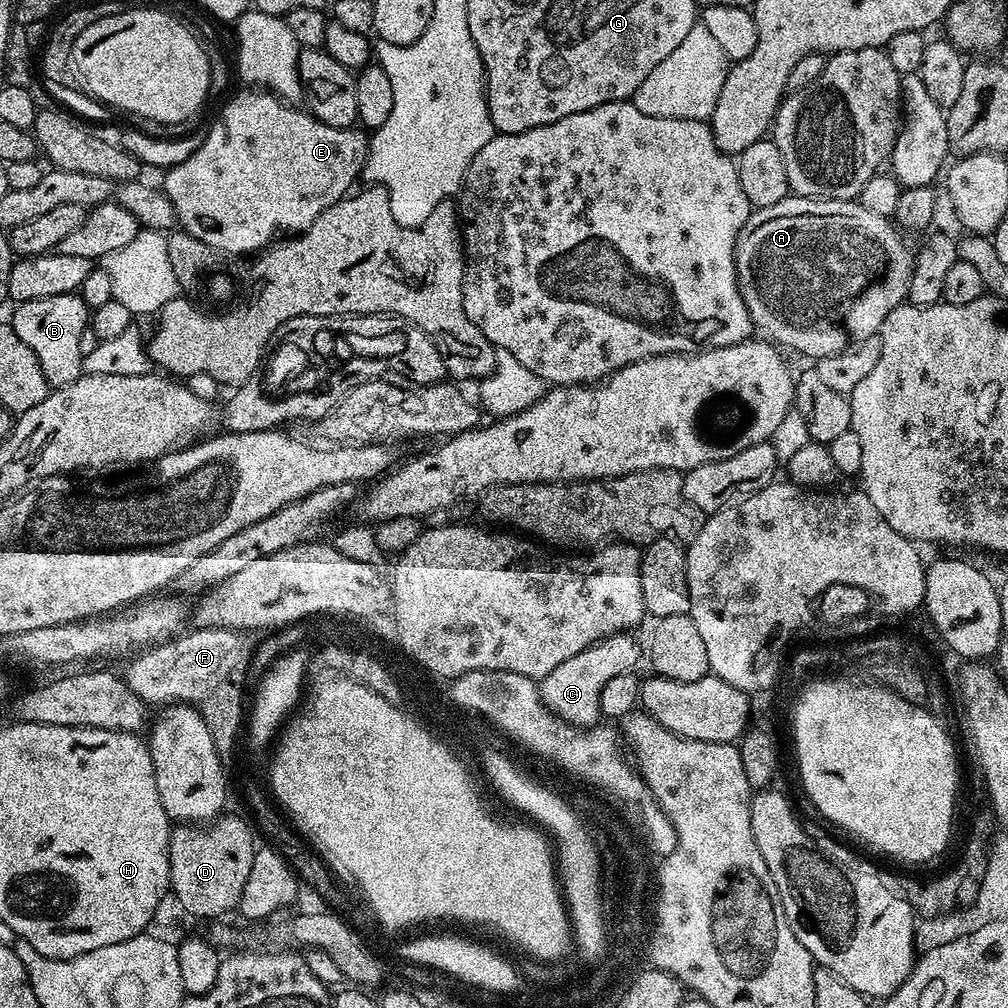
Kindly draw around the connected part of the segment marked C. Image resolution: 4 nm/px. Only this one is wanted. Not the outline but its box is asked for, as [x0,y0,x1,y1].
[539,632,642,726]

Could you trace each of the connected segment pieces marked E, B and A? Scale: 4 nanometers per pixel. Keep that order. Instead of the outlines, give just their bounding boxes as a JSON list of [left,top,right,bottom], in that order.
[[162,90,369,256],[12,294,90,389],[736,194,916,361]]

